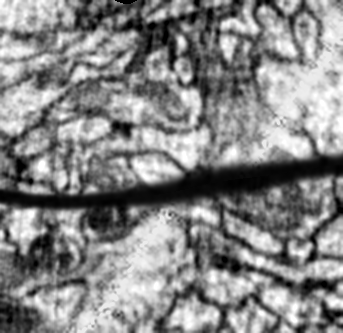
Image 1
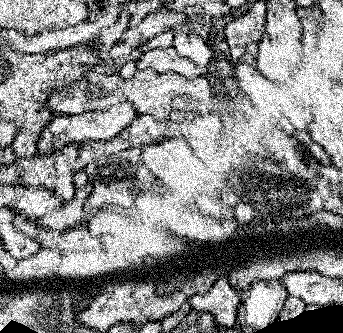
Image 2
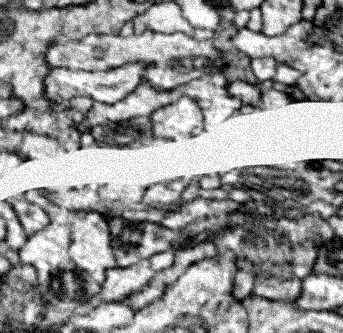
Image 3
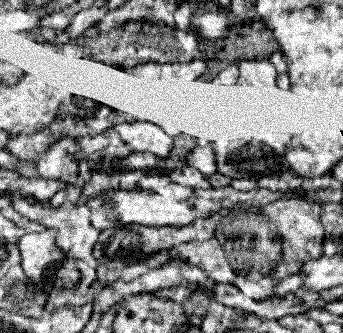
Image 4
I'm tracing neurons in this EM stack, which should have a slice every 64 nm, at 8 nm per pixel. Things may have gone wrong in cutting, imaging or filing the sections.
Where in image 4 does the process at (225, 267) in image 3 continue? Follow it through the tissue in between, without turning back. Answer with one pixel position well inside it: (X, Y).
(146, 325)

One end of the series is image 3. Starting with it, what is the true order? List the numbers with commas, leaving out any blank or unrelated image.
3, 2, 1, 4

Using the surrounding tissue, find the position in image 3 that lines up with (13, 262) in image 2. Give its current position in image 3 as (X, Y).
(21, 237)

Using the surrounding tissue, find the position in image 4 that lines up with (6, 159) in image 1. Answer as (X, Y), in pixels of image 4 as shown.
(18, 162)

